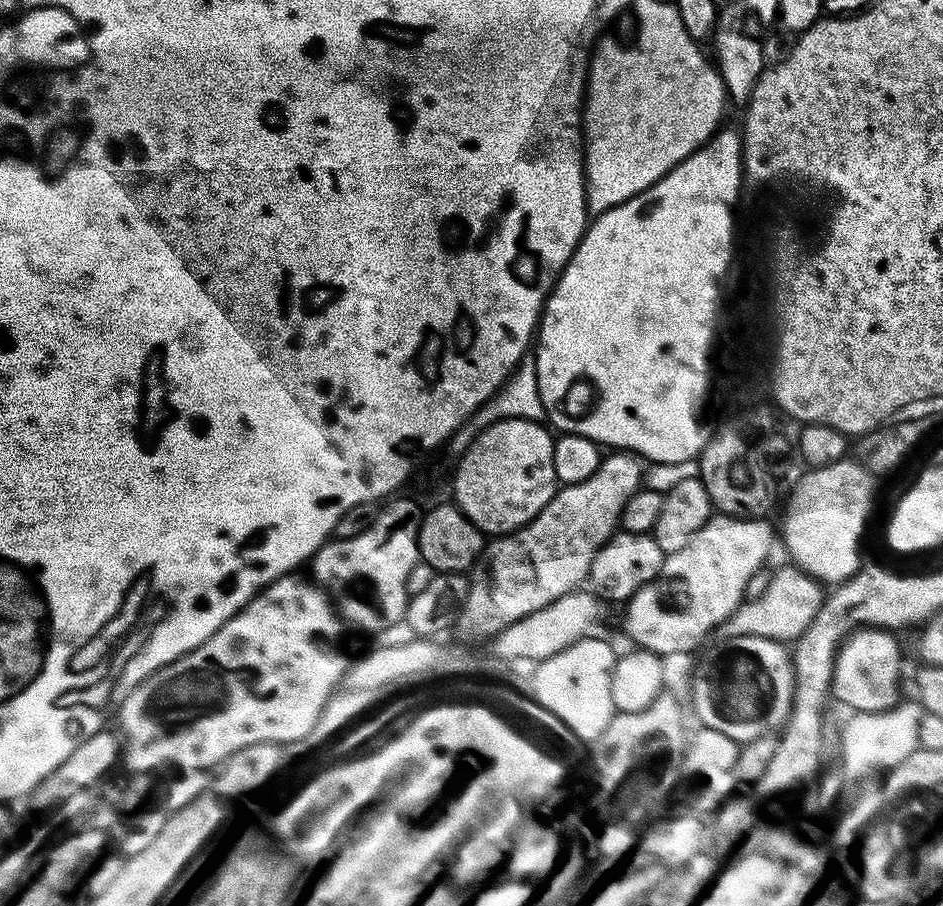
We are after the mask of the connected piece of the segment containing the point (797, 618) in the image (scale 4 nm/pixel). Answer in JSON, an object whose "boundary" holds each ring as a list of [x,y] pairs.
{"boundary":[[[787,567],[780,568],[777,572],[773,571],[769,575],[762,598],[741,603],[728,617],[726,628],[729,628],[732,636],[764,636],[767,640],[795,642],[814,622],[815,616],[825,602],[825,589],[819,580],[812,579],[799,568]]]}

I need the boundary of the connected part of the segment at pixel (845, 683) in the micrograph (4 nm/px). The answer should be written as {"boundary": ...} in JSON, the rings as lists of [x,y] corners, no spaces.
{"boundary":[[[862,627],[852,632],[835,653],[831,695],[853,713],[887,712],[901,703],[900,644],[891,631],[882,627]]]}

